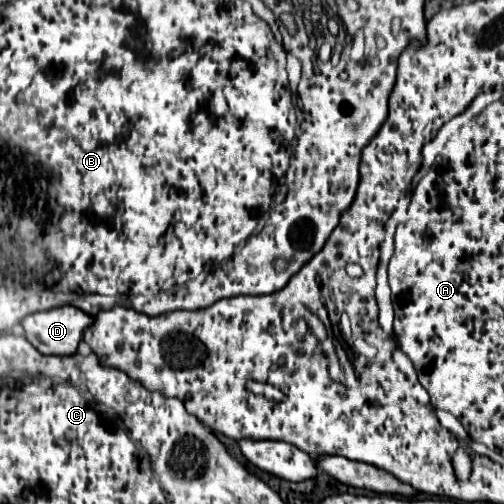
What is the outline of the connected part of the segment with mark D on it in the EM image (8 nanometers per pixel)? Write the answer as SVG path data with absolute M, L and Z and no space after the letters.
M64 305L60 309L32 313L22 321L26 339L42 353L74 355L88 325L94 323L84 311Z

